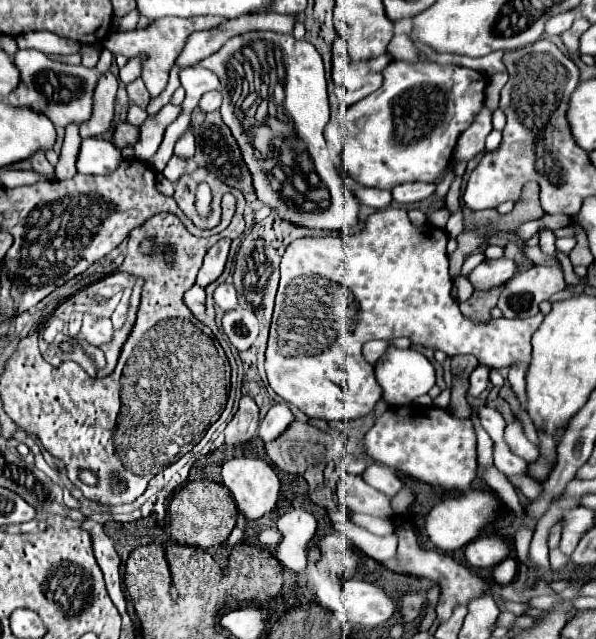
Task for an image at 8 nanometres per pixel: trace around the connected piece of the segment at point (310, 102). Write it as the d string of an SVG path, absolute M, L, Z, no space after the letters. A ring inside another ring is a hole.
M245 32L239 36L229 38L221 50L211 54L201 62L201 66L213 70L219 76L219 92L223 94L221 104L221 118L231 128L231 134L235 136L243 162L249 166L249 172L253 174L253 188L257 194L257 200L271 210L277 212L277 216L285 222L313 228L313 230L351 230L359 224L359 200L353 196L353 186L345 186L341 180L341 172L335 168L325 138L323 128L329 122L329 99L327 84L325 84L325 72L323 72L323 60L321 54L315 50L315 46L307 40L295 40L291 34L277 34L277 32ZM267 92L285 92L283 108L287 118L293 122L299 138L307 144L307 150L313 158L315 170L319 172L319 178L325 182L329 194L331 194L331 206L327 210L317 212L305 212L297 208L285 206L283 198L271 190L269 184L263 184L263 170L257 170L259 158L255 148L251 146L251 136L243 128L241 120L237 118L237 108L257 108L261 102L269 102Z

